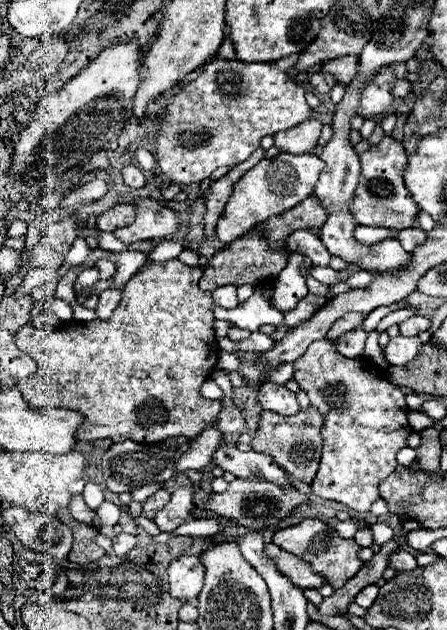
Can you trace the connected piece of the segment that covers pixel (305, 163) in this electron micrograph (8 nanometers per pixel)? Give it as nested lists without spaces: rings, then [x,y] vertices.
[[[280,153],[272,159],[262,159],[258,165],[254,165],[246,175],[242,175],[234,183],[234,191],[226,203],[226,211],[216,225],[218,239],[228,245],[234,239],[252,231],[264,219],[284,213],[292,209],[296,203],[304,201],[308,195],[314,193],[314,185],[322,169],[324,169],[324,161],[312,153],[304,153],[304,155]]]

